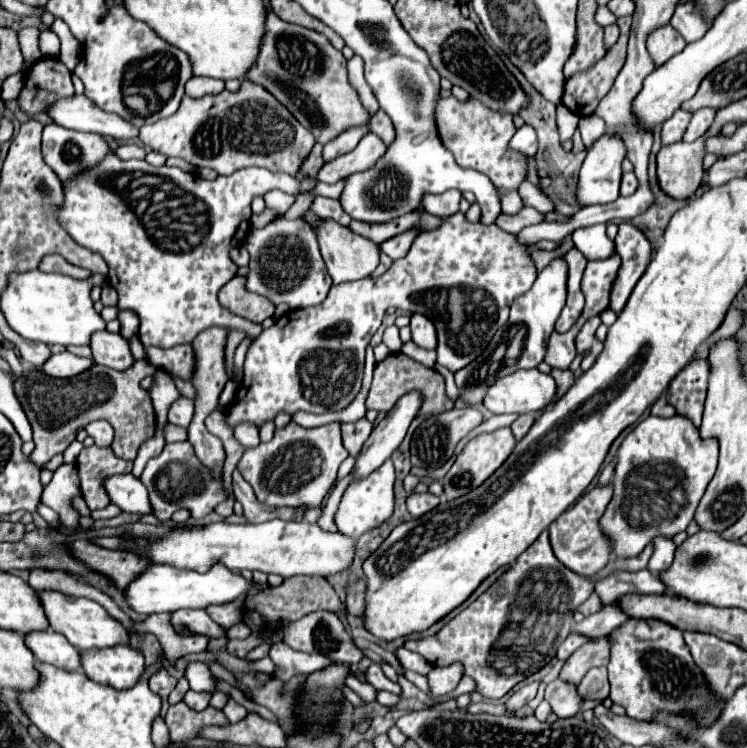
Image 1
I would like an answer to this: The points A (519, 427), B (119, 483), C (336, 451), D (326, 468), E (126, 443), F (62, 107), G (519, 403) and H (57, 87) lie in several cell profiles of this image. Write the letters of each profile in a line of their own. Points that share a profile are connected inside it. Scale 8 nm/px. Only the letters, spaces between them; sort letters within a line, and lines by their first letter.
A
B
C D
E
F
G
H

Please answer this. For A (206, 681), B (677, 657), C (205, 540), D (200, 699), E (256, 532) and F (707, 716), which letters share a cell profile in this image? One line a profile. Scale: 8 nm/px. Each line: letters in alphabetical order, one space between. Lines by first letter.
A
B F
C E
D

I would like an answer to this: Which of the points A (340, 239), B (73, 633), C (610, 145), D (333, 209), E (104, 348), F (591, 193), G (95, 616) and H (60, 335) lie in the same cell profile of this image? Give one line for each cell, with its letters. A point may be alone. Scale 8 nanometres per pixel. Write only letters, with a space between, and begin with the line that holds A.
A
B G
C F
D
E
H

